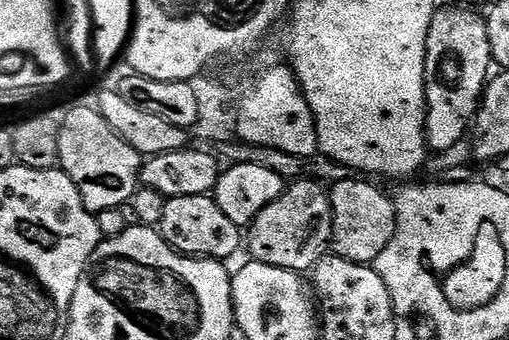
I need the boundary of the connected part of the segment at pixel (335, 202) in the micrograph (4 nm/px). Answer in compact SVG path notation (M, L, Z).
M369 179L336 181L329 185L330 205L332 206L332 238L330 248L333 255L348 258L348 262L373 265L380 254L384 254L384 246L392 242L392 234L396 234L398 221L397 203L386 192L381 192Z

